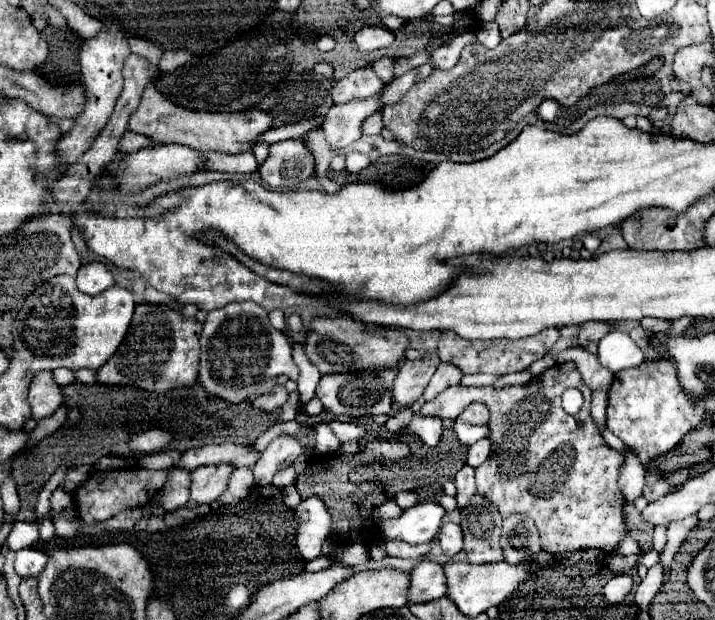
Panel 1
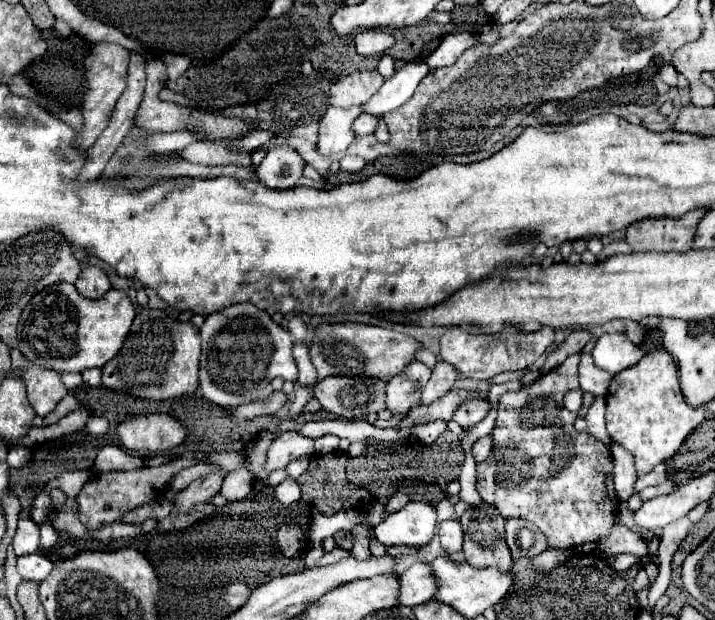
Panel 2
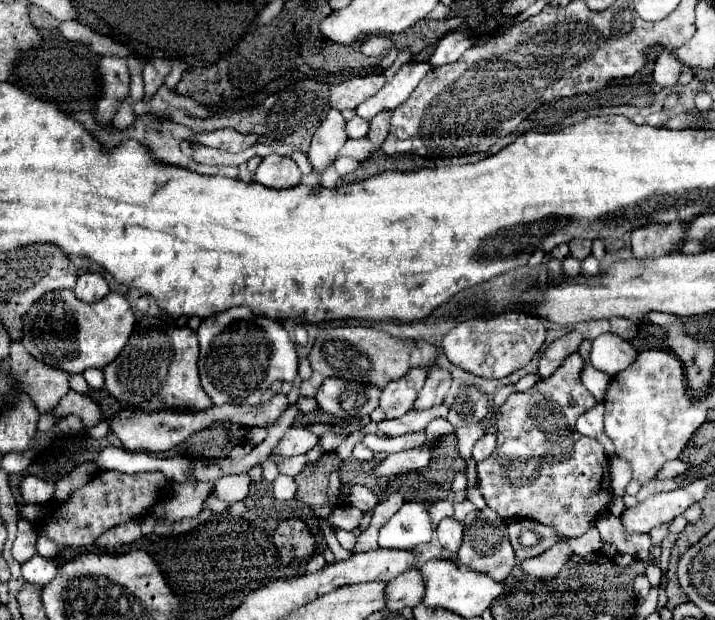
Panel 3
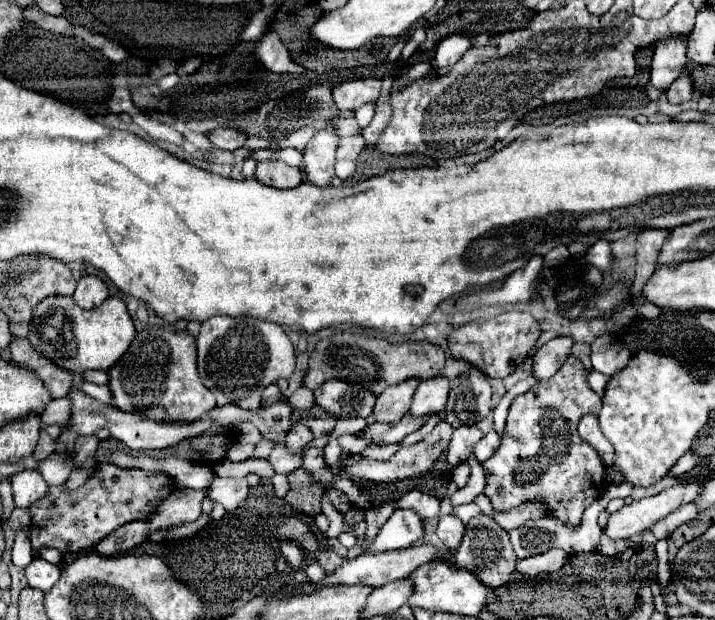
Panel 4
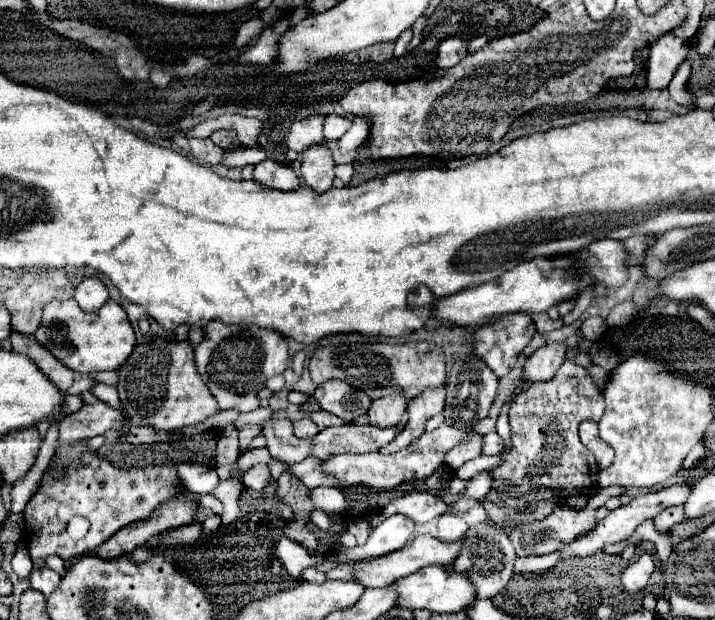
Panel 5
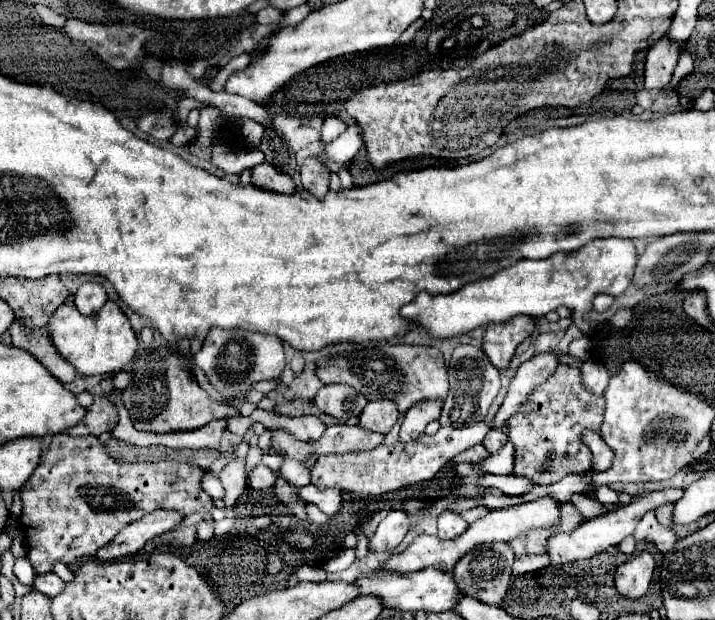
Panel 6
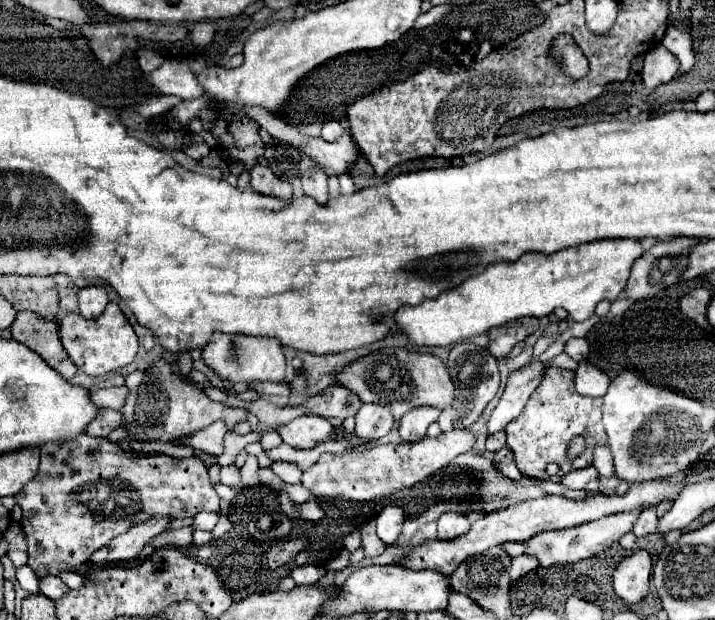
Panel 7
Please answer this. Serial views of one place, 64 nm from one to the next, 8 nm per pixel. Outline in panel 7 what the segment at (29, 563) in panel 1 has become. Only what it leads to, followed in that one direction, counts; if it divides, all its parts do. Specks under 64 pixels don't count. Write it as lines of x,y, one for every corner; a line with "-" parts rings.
46,576
44,580
40,580
40,592
54,602
58,602
62,596
66,596
68,590
70,588
58,576

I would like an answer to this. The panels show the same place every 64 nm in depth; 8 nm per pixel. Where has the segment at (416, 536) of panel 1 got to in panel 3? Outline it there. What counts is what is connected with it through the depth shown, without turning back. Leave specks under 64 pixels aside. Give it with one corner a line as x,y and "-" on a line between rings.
406,502
382,528
378,546
380,548
404,548
412,550
432,538
430,516
424,506

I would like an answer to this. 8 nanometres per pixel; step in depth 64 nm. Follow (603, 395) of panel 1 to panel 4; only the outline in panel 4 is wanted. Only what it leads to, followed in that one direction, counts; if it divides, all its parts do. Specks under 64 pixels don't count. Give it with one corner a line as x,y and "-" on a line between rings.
584,416
584,420
580,420
580,424
578,424
578,432
580,432
580,438
598,452
604,466
610,466
614,462
614,448
600,432
596,416

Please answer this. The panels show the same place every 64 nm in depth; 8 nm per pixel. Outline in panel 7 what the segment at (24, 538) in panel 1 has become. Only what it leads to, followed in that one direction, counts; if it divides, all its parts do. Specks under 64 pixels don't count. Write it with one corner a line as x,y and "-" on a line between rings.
24,566
24,568
20,568
18,572
16,572
16,578
18,578
18,582
20,582
20,586
28,592
28,594
38,594
40,592
40,584
38,584
38,578
36,578
36,574
28,568
28,566

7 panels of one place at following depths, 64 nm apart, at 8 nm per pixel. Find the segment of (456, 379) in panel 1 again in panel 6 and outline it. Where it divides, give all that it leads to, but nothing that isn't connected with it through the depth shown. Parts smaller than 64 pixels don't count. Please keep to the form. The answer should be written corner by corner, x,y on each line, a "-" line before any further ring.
414,404
406,414
400,424
400,440
402,442
412,442
418,440
424,434
424,428
428,422
436,420
442,412
440,404

